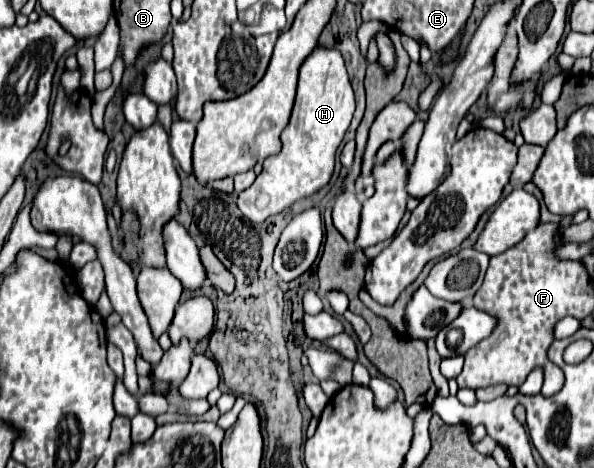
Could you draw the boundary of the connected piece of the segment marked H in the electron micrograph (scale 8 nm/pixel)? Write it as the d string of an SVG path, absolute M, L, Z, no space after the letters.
M316 48L306 62L300 68L300 80L298 80L298 92L296 92L296 102L292 108L292 116L288 126L284 128L284 132L280 134L282 140L282 148L278 154L268 156L262 164L262 172L256 176L254 184L238 194L238 210L242 212L242 218L246 222L264 222L268 216L274 216L286 208L290 208L296 200L306 198L314 192L318 192L332 176L334 172L334 158L336 158L336 150L344 138L344 132L350 126L354 114L354 92L346 74L346 66L344 66L344 58L338 50L328 50L328 48Z

